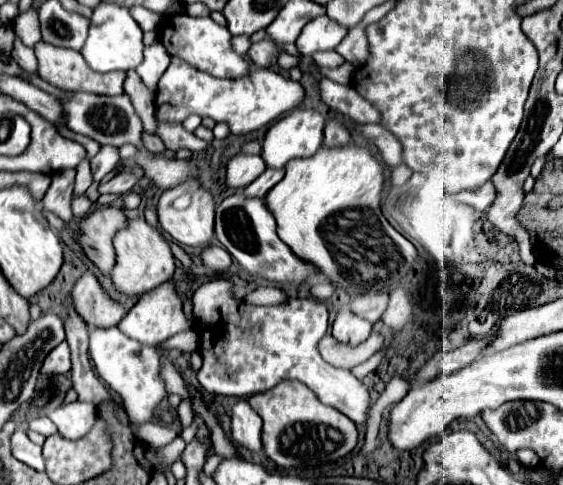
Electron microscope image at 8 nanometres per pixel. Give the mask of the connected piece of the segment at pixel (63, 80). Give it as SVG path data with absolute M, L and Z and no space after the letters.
M45 41L35 43L33 51L35 51L35 57L39 61L41 79L51 83L53 87L59 87L59 89L65 89L65 91L89 91L89 93L95 93L95 95L121 95L123 93L123 81L127 77L125 71L97 73L91 67L87 67L87 63L79 55L79 51L63 49L63 47L53 47L53 45L45 43Z

